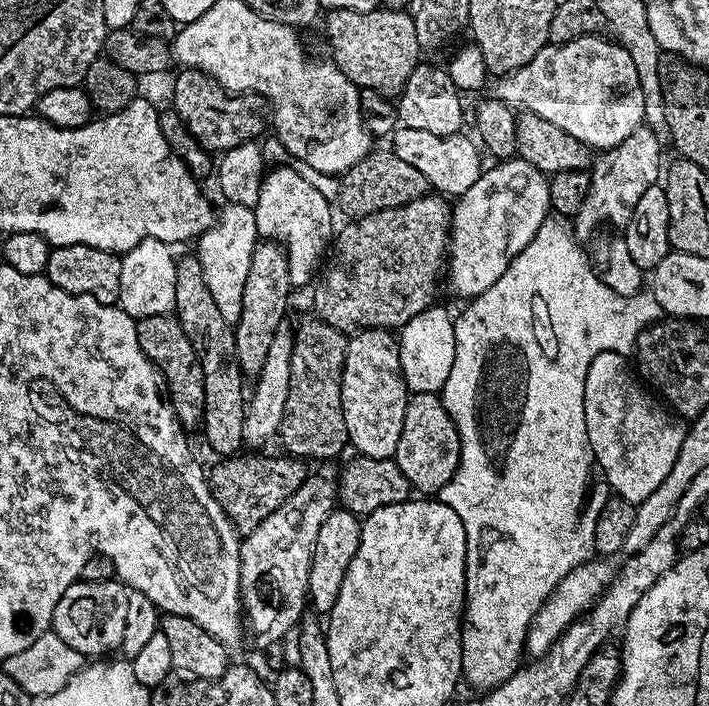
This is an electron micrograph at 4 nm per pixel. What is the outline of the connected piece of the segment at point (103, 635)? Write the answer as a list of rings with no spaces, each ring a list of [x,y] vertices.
[[[119,579],[90,582],[77,582],[62,594],[58,606],[52,615],[51,631],[66,642],[66,646],[74,646],[86,658],[100,658],[113,648],[119,649],[122,642],[122,630],[126,630],[126,598],[129,589]]]

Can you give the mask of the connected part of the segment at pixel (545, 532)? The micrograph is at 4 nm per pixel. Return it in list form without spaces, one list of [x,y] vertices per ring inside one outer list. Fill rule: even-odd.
[[[549,218],[542,222],[541,228],[534,235],[533,241],[509,264],[509,268],[485,293],[481,296],[469,299],[464,305],[464,313],[455,317],[454,342],[456,353],[454,354],[454,366],[450,366],[450,378],[446,378],[442,389],[442,399],[450,418],[454,418],[456,429],[460,435],[460,465],[454,474],[454,478],[440,491],[438,499],[441,504],[450,506],[454,514],[462,520],[466,529],[466,582],[464,594],[466,597],[466,611],[462,617],[460,629],[460,645],[462,646],[462,658],[460,670],[465,681],[468,680],[476,690],[497,688],[515,673],[521,663],[520,652],[525,651],[528,639],[529,626],[533,616],[544,604],[546,598],[556,589],[558,582],[562,580],[572,569],[582,565],[595,555],[593,546],[594,522],[593,513],[582,513],[584,492],[582,489],[574,489],[573,476],[575,474],[578,483],[582,484],[592,467],[591,448],[589,446],[589,434],[586,430],[585,420],[585,396],[584,383],[586,374],[590,370],[590,362],[598,358],[603,352],[619,352],[628,354],[636,347],[636,336],[641,328],[648,327],[657,319],[658,312],[654,307],[652,293],[641,290],[636,296],[623,296],[615,293],[606,286],[594,269],[588,265],[588,256],[583,252],[581,241],[577,240],[569,221],[564,218]]]

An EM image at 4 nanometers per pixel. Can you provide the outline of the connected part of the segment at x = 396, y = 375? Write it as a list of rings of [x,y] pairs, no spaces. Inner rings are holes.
[[[349,343],[342,374],[342,410],[351,447],[362,456],[391,460],[398,438],[402,438],[402,418],[406,418],[408,387],[400,369],[400,345]]]

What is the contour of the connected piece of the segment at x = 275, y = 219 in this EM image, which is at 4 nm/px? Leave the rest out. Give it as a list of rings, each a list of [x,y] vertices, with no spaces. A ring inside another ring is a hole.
[[[276,168],[272,172],[271,169],[261,182],[261,192],[258,194],[254,209],[256,230],[263,239],[275,240],[284,245],[288,255],[290,282],[294,288],[306,285],[312,275],[314,278],[321,271],[325,263],[324,251],[327,248],[329,251],[330,241],[334,236],[331,207],[333,208],[333,205],[329,197],[320,193],[305,178],[303,171],[295,172],[292,168]]]

